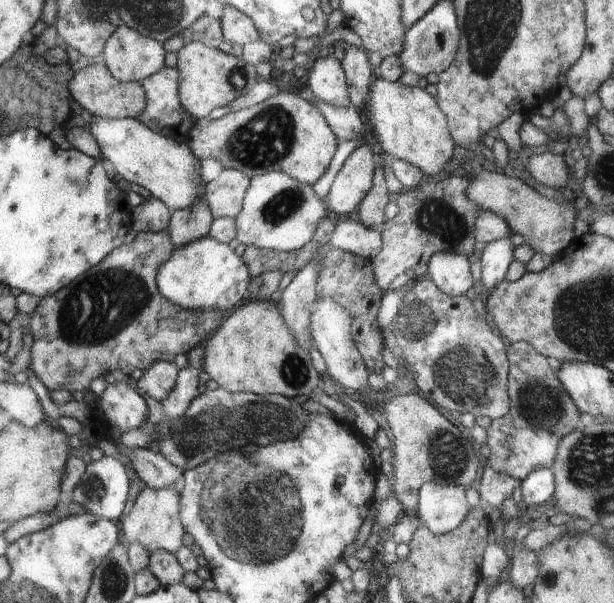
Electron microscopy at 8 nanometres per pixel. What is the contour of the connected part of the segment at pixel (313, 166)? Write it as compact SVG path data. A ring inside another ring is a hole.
M281 89L257 106L228 111L215 120L197 121L187 143L199 160L213 158L225 169L238 170L250 178L277 171L313 186L335 154L335 135L315 105L301 95L291 94L291 89Z

